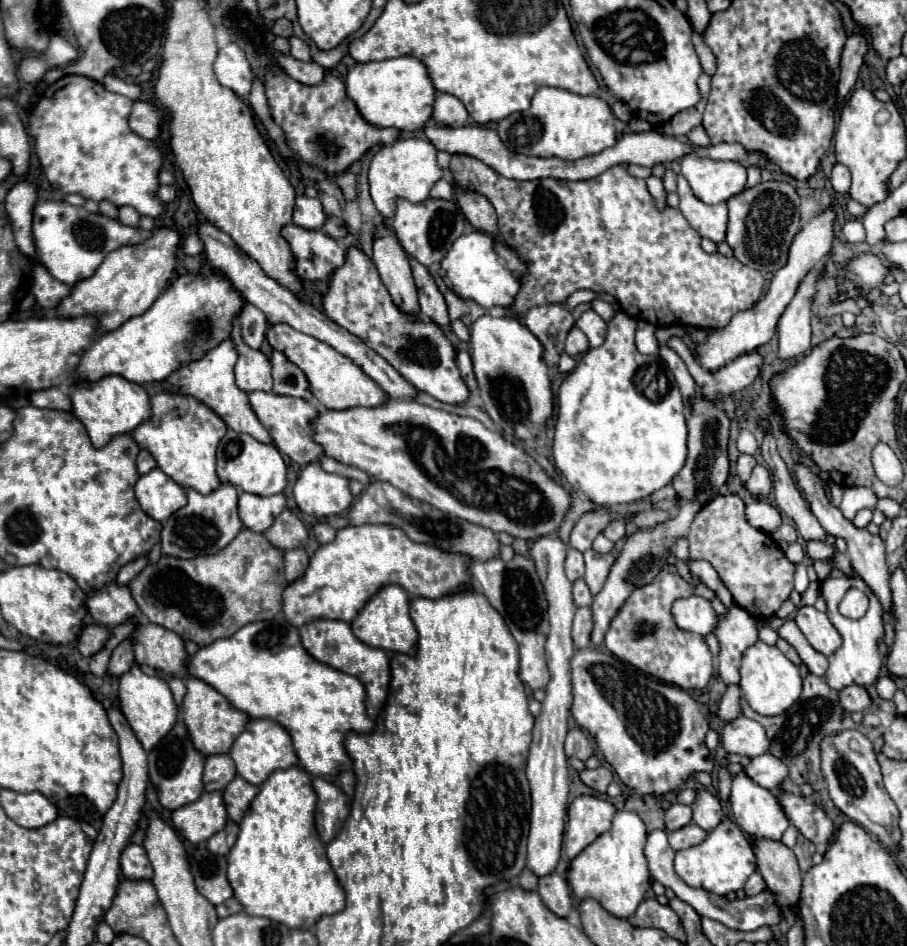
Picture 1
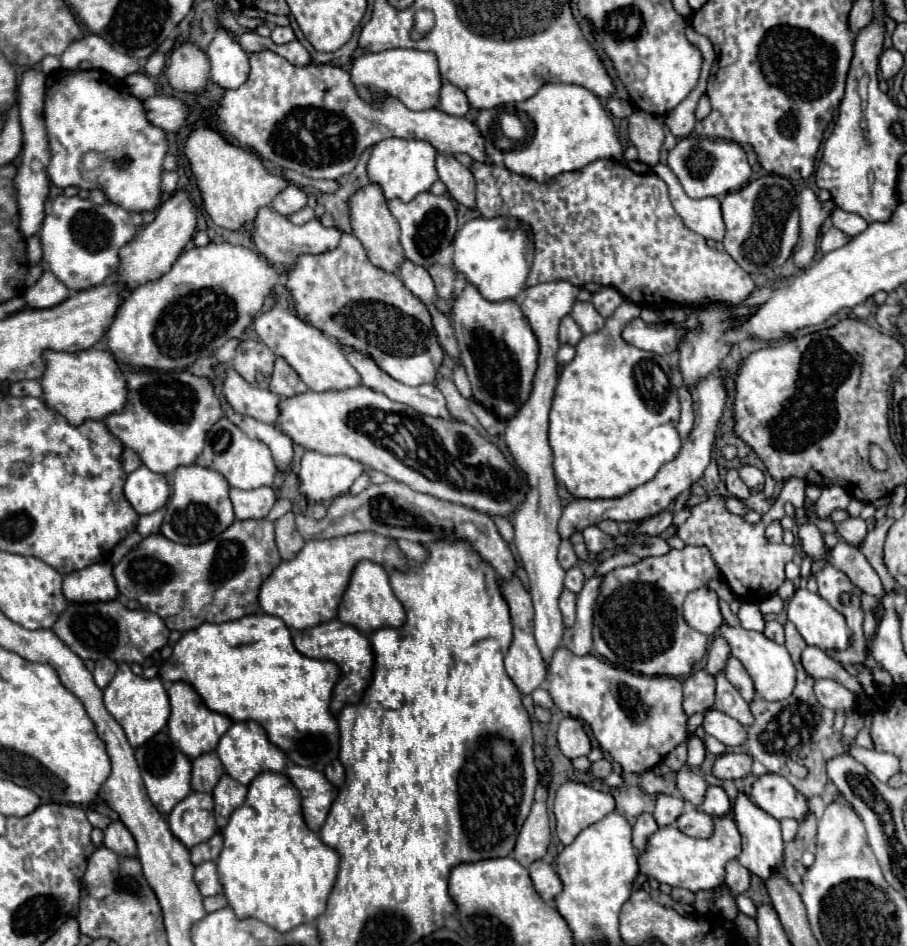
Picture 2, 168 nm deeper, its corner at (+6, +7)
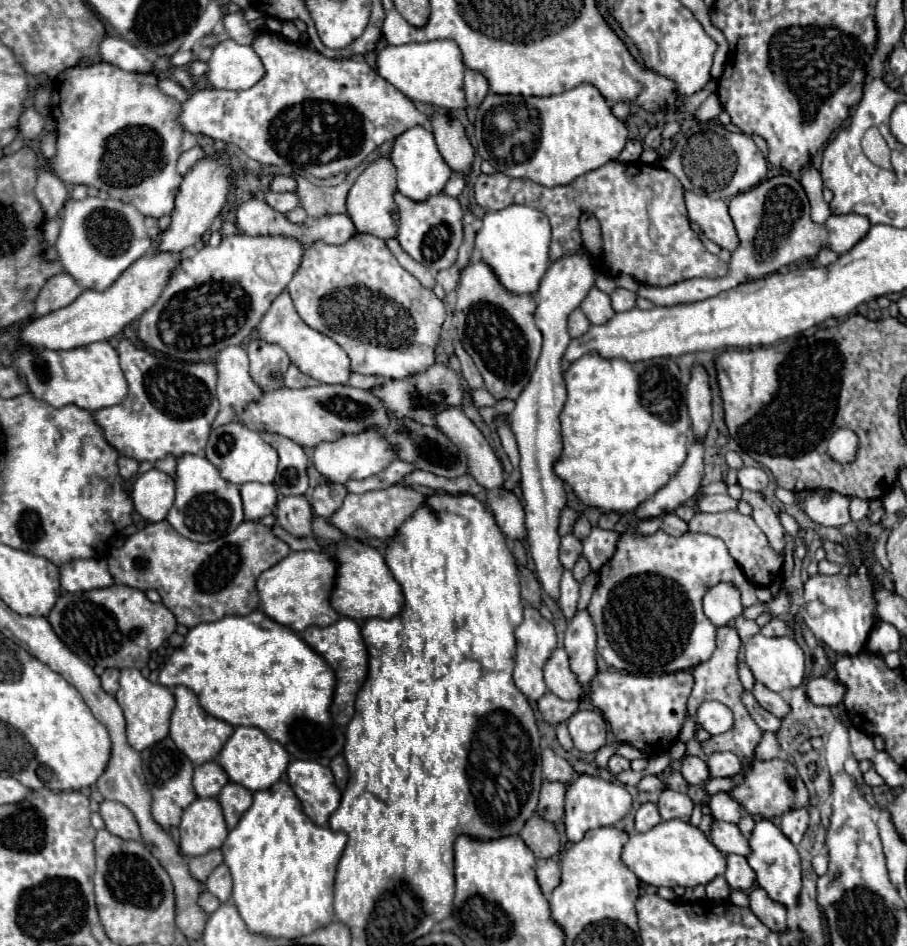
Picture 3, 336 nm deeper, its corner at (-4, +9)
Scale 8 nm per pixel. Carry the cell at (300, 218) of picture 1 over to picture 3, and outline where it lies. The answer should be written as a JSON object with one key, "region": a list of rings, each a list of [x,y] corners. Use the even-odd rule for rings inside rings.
{"region":[[[263,191],[261,197],[277,211],[289,213],[299,205],[299,195],[297,193],[273,193],[273,191]]]}

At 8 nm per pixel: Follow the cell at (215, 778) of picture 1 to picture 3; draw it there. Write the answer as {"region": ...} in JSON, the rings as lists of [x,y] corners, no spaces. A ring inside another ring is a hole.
{"region":[[[207,761],[195,767],[193,787],[199,797],[217,797],[221,787],[227,783],[229,783],[229,777],[217,761]]]}

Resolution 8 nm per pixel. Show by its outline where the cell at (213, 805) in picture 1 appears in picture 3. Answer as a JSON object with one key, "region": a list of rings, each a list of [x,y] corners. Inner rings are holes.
{"region":[[[197,797],[183,811],[179,833],[181,853],[185,857],[197,857],[211,849],[219,849],[227,839],[227,825],[219,801]]]}

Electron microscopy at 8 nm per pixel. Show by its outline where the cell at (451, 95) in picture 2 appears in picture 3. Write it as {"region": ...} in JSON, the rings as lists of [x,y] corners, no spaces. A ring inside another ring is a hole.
{"region":[[[471,69],[465,71],[465,99],[467,99],[467,107],[479,107],[485,99],[485,95],[489,93],[489,85],[485,81],[485,77],[481,73],[475,73]]]}

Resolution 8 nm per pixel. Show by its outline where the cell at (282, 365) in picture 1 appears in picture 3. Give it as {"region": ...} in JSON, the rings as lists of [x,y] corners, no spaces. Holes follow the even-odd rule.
{"region":[[[289,365],[287,373],[285,373],[285,387],[295,389],[295,387],[311,387],[311,385],[319,385],[319,381],[303,375],[297,365]]]}

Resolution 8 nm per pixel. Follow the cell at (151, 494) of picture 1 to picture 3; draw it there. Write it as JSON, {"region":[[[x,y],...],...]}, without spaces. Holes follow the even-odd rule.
{"region":[[[149,469],[137,477],[131,489],[131,497],[135,503],[135,511],[155,523],[163,521],[175,501],[175,481],[159,471],[159,469]]]}

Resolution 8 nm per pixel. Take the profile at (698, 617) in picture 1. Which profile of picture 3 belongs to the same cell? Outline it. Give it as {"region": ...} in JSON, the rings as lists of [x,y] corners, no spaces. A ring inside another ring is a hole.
{"region":[[[731,583],[711,587],[703,597],[703,611],[715,627],[729,625],[739,613],[743,613],[739,591]]]}

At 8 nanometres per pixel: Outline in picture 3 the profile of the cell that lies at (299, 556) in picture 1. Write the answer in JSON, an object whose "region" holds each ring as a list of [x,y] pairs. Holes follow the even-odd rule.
{"region":[[[305,495],[283,497],[277,505],[277,523],[293,537],[309,537],[313,533],[313,511]]]}

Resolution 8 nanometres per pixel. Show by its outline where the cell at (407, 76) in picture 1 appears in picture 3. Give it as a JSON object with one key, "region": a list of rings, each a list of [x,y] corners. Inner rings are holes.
{"region":[[[427,41],[427,43],[407,43],[407,45],[387,45],[377,53],[375,71],[379,77],[389,81],[403,95],[415,103],[431,103],[437,109],[459,109],[465,107],[463,97],[463,73],[465,65],[461,61],[459,47],[455,41]]]}

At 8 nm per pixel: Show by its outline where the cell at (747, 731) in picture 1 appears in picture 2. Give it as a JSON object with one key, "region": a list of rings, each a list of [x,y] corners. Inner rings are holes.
{"region":[[[709,709],[705,713],[701,727],[705,729],[705,733],[713,735],[715,739],[719,739],[727,747],[741,745],[747,739],[747,729],[739,721],[735,721],[733,717],[725,715],[717,709]]]}

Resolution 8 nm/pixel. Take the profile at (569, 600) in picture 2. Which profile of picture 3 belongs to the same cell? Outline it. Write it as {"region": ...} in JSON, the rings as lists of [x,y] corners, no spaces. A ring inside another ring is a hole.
{"region":[[[565,571],[561,577],[561,597],[559,607],[567,621],[571,621],[577,613],[577,601],[579,601],[579,583],[573,579],[571,571]]]}

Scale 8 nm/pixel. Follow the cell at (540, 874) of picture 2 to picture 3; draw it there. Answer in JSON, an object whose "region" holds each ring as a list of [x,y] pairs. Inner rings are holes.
{"region":[[[539,859],[537,861],[537,881],[541,891],[549,897],[551,891],[559,885],[559,863],[555,859]]]}

